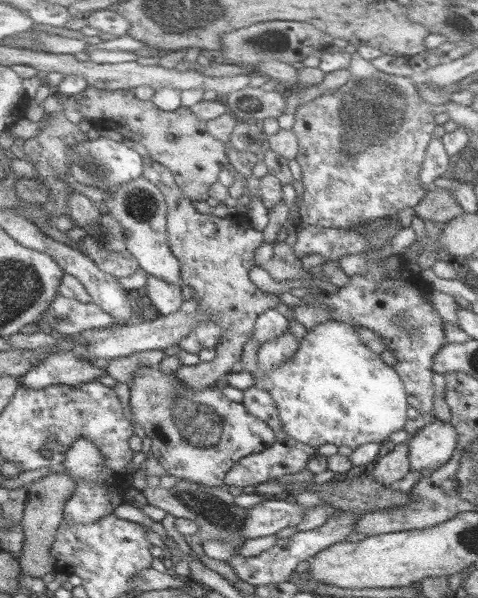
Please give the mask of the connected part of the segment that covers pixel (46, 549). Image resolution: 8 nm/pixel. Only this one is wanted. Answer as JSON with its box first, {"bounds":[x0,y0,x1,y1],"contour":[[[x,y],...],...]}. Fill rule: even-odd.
{"bounds":[17,474,75,579],"contour":[[[47,474],[28,483],[25,488],[24,508],[20,520],[23,543],[17,561],[21,573],[31,578],[41,579],[45,573],[53,572],[54,566],[50,557],[51,541],[54,540],[59,524],[63,522],[63,508],[75,489],[75,482],[65,474]]]}

